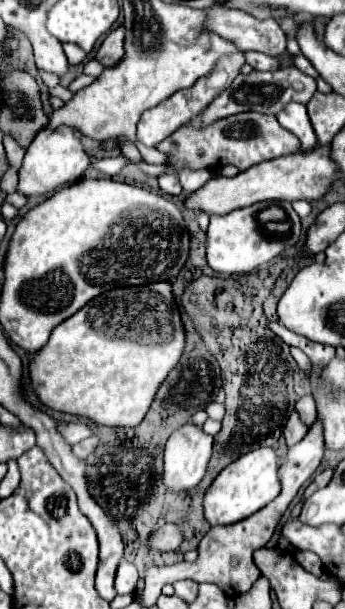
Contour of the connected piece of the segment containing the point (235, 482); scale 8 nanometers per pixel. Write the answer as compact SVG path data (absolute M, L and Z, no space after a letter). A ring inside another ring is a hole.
M258 448L242 458L234 460L226 470L222 470L212 486L204 496L204 516L212 526L218 524L234 524L250 514L264 508L272 502L280 492L280 478L278 478L278 456L272 448Z

